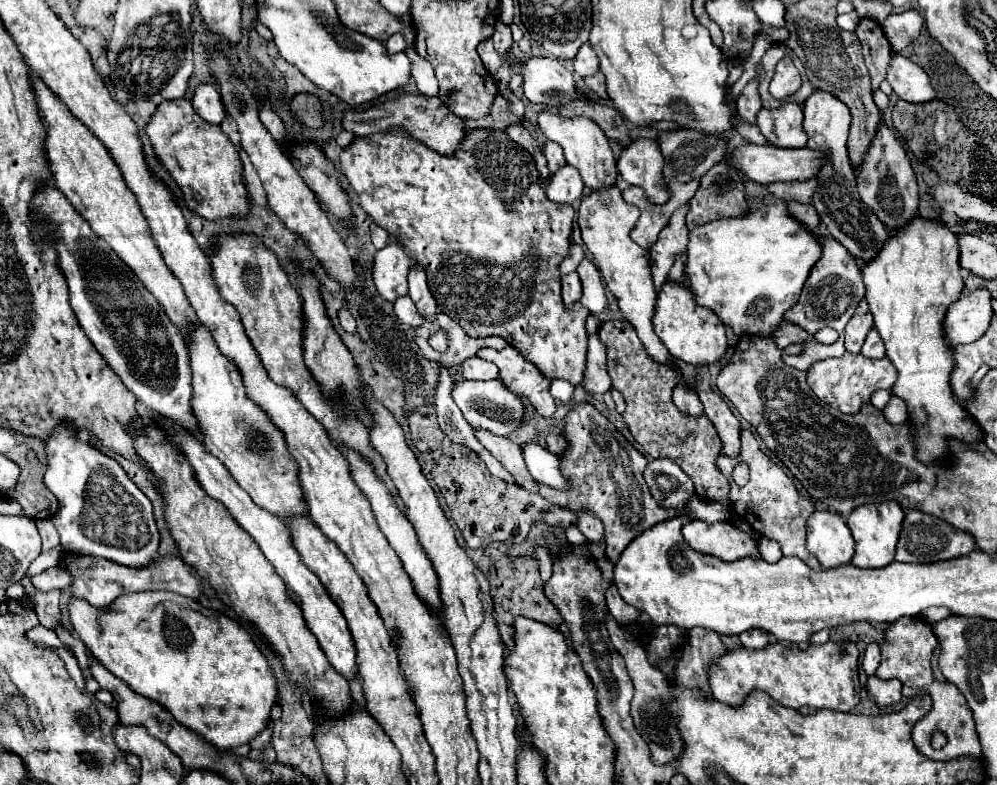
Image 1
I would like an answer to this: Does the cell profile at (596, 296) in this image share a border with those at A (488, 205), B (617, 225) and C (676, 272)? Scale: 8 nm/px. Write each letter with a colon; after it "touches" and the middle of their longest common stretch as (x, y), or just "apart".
A: touches (585, 307)
B: touches (599, 273)
C: apart

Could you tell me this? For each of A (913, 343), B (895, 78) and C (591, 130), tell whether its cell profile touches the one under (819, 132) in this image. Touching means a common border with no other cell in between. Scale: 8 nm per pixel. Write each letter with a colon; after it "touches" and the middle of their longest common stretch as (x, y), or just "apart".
A: touches (877, 252)
B: apart
C: apart

